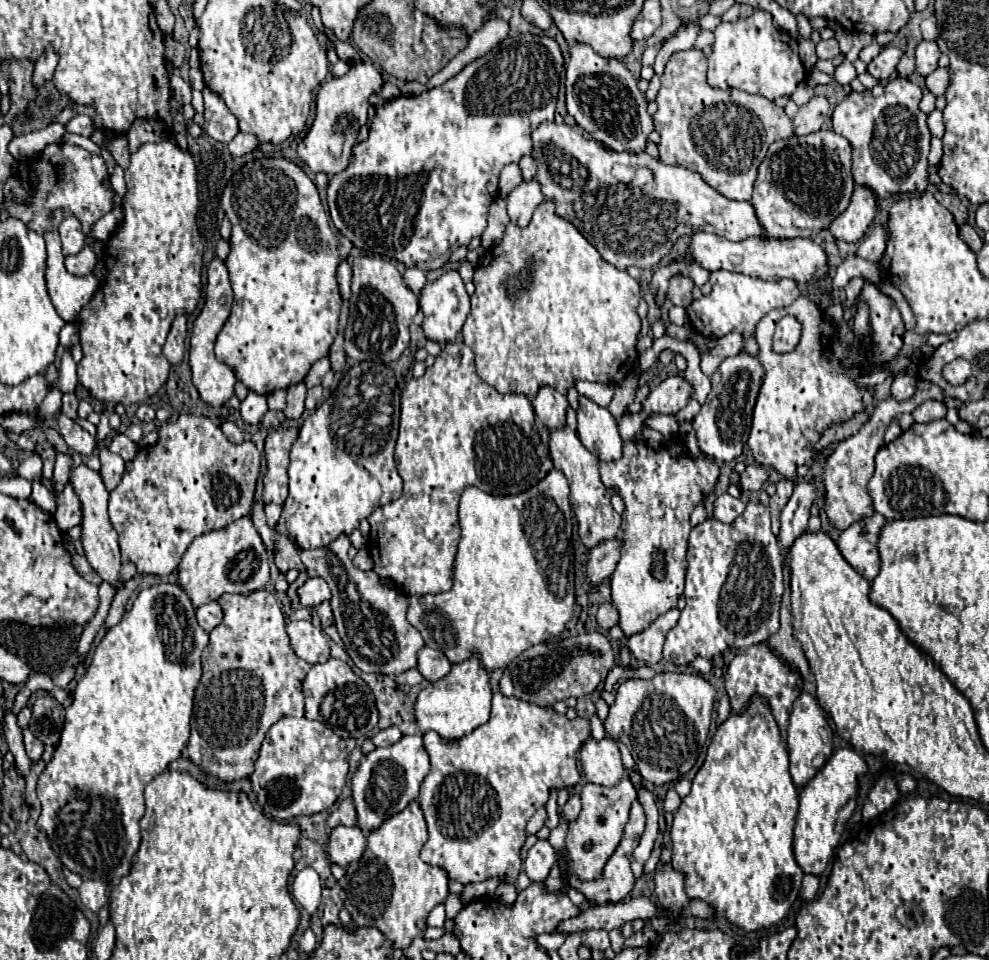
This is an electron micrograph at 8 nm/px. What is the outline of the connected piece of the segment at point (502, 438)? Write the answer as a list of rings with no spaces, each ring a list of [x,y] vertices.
[[[450,342],[444,346],[442,354],[436,358],[434,366],[426,368],[426,374],[422,378],[410,378],[406,382],[406,388],[402,390],[402,416],[400,416],[400,434],[398,434],[398,442],[396,442],[396,464],[398,464],[398,472],[404,480],[404,492],[402,498],[398,498],[396,502],[390,502],[386,506],[376,508],[370,516],[370,538],[368,538],[368,552],[374,560],[374,572],[378,576],[390,578],[406,596],[422,596],[422,594],[436,594],[436,592],[448,592],[452,588],[452,568],[454,568],[454,556],[456,556],[456,548],[460,542],[460,524],[458,524],[458,500],[464,492],[464,488],[468,486],[476,486],[488,494],[494,496],[510,496],[516,492],[524,492],[528,488],[532,488],[532,484],[538,484],[550,470],[552,470],[552,460],[548,454],[548,448],[542,444],[538,428],[536,428],[536,420],[534,420],[534,412],[532,412],[532,404],[526,396],[520,394],[500,394],[496,392],[492,386],[488,386],[474,368],[474,352],[472,348],[468,348],[466,344],[456,344]]]

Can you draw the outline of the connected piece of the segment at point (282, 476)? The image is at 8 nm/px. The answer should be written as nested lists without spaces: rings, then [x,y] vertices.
[[[278,428],[266,436],[268,470],[264,476],[264,502],[282,506],[288,496],[288,456],[296,436],[298,428]]]

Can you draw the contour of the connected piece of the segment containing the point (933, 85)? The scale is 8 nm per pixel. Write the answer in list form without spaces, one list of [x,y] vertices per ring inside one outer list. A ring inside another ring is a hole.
[[[938,68],[926,78],[926,86],[934,96],[944,96],[944,92],[948,88],[948,80],[950,80],[948,68]]]

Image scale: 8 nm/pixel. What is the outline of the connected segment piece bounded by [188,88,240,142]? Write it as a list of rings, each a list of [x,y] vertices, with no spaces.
[[[204,88],[202,92],[204,92],[204,106],[206,106],[205,124],[203,127],[195,123],[191,124],[188,127],[188,133],[197,138],[205,132],[214,140],[230,142],[240,132],[238,120],[234,118],[234,114],[226,112],[226,104],[218,94],[214,94],[210,88]]]

